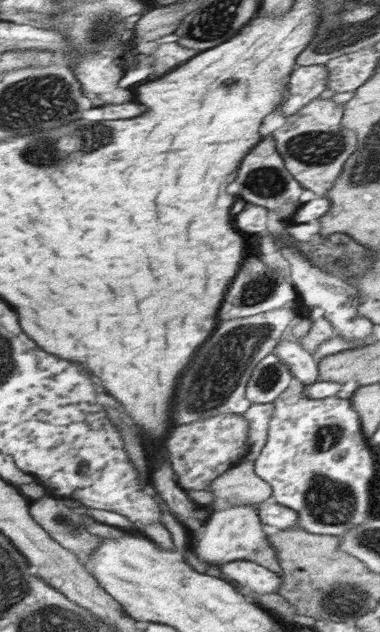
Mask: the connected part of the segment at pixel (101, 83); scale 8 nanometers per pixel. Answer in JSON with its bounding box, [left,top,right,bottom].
[76,53,134,104]

